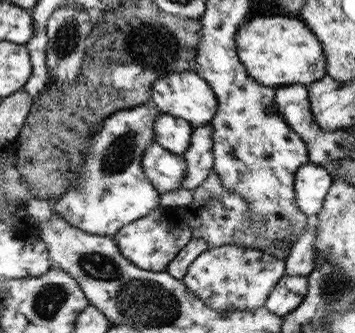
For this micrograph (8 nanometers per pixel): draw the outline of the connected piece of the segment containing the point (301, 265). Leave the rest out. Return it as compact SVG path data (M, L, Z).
M317 214L307 216L307 224L304 233L291 245L289 254L285 261L286 275L295 272L303 272L308 275L316 269L315 241L317 236L317 225L319 217Z

